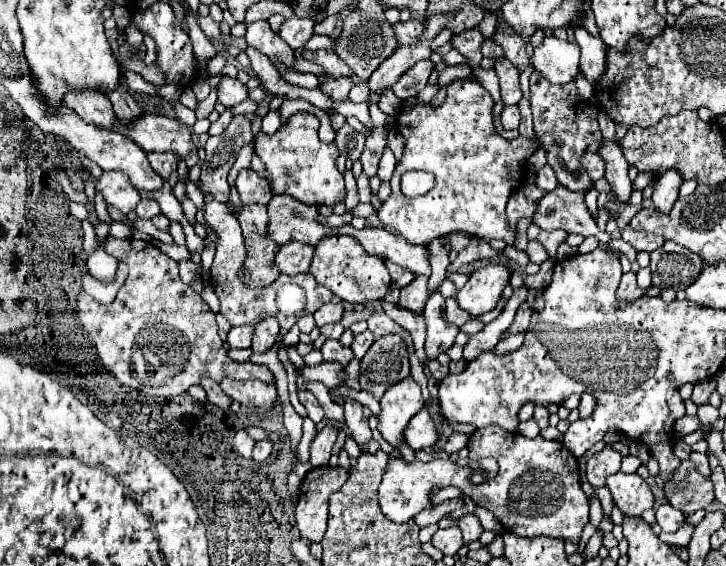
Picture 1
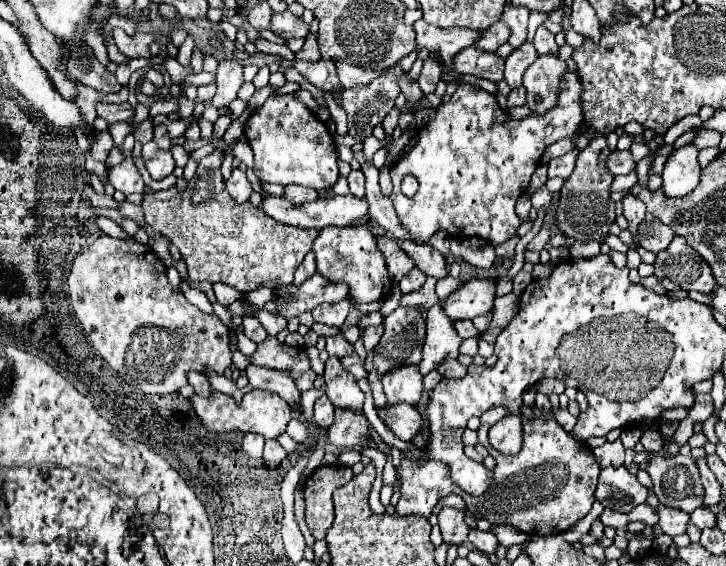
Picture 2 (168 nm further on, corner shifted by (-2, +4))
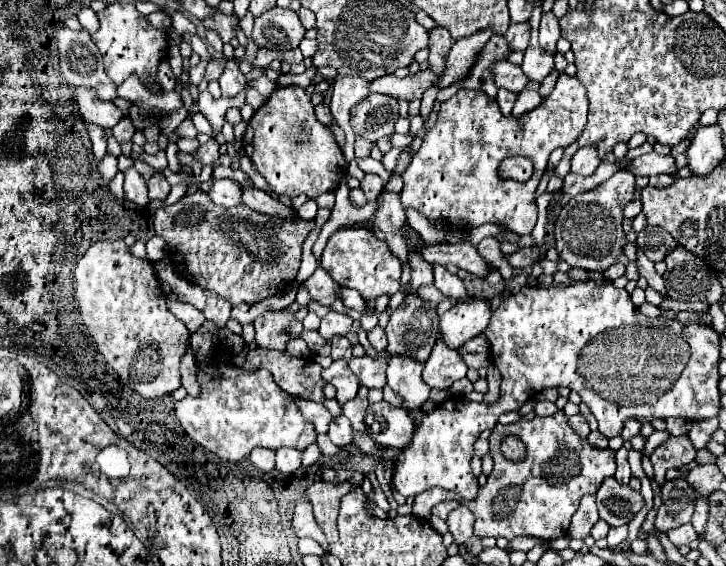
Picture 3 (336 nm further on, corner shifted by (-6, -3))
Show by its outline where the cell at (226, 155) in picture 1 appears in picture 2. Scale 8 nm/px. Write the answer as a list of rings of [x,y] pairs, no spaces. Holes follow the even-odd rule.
[[[216,148],[212,154],[202,158],[194,178],[188,182],[188,188],[182,194],[176,192],[176,186],[170,190],[144,194],[142,208],[146,214],[146,222],[154,230],[168,236],[178,246],[178,250],[188,266],[188,276],[192,282],[200,282],[200,280],[224,282],[228,286],[238,288],[240,292],[250,292],[260,286],[274,290],[280,284],[290,284],[294,280],[294,272],[296,272],[298,264],[302,262],[306,252],[312,250],[312,242],[318,236],[318,230],[290,228],[288,224],[278,224],[274,218],[266,216],[250,201],[244,204],[234,202],[224,186],[224,178],[220,172],[222,160],[224,160],[224,152],[220,148]]]

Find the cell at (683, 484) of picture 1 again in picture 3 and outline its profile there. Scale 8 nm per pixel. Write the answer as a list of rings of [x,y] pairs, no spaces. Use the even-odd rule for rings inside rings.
[[[684,477],[666,481],[662,489],[662,505],[658,509],[654,525],[656,529],[666,533],[684,523],[690,523],[696,503],[696,491],[686,483]]]

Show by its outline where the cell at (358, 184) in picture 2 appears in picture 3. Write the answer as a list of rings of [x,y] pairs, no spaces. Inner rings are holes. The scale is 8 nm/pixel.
[[[366,175],[364,177],[364,181],[360,183],[360,187],[362,187],[362,191],[366,193],[366,199],[368,201],[372,201],[372,199],[378,199],[378,195],[382,193],[382,189],[384,189],[384,181],[378,177],[378,175]]]

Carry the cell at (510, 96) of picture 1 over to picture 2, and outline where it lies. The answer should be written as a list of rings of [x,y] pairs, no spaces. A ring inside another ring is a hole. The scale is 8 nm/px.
[[[526,42],[524,46],[520,46],[518,50],[514,50],[508,58],[506,58],[506,70],[504,70],[504,80],[506,84],[514,90],[518,86],[522,86],[522,76],[526,72],[526,68],[538,58],[532,42]]]

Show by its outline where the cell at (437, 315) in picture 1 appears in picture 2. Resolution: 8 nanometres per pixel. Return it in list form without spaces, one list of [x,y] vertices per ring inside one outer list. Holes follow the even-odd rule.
[[[434,304],[428,310],[420,374],[428,374],[430,370],[436,370],[446,358],[456,358],[460,344],[462,338],[458,336],[458,332],[454,332],[452,320],[446,316],[442,304]]]

